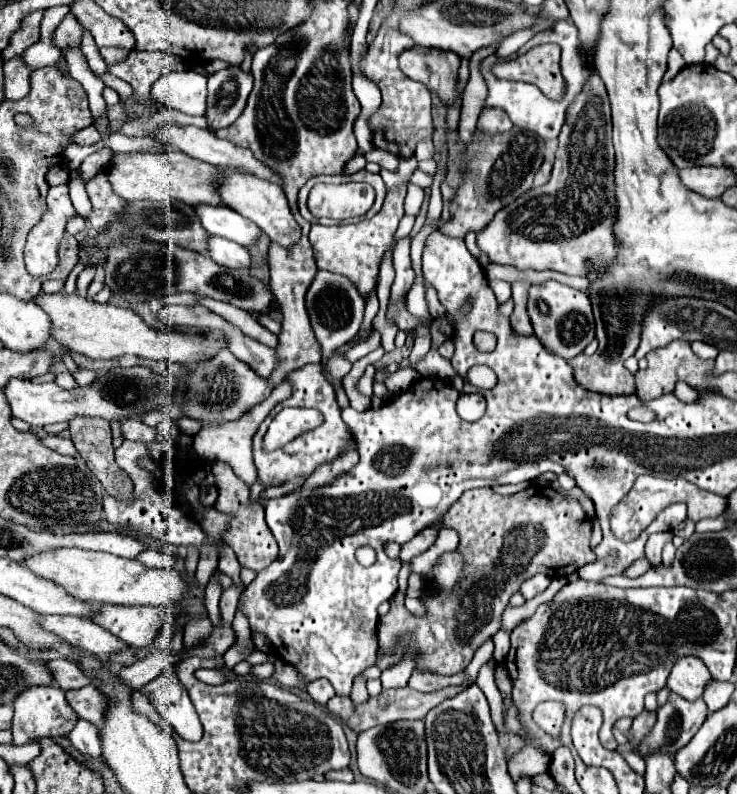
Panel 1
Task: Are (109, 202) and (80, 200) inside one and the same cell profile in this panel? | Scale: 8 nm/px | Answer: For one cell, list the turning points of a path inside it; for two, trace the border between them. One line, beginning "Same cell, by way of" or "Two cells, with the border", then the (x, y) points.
Two cells, with the border (84, 181), (88, 197), (90, 198), (90, 201), (92, 203), (91, 214), (89, 214), (89, 216), (86, 218)

